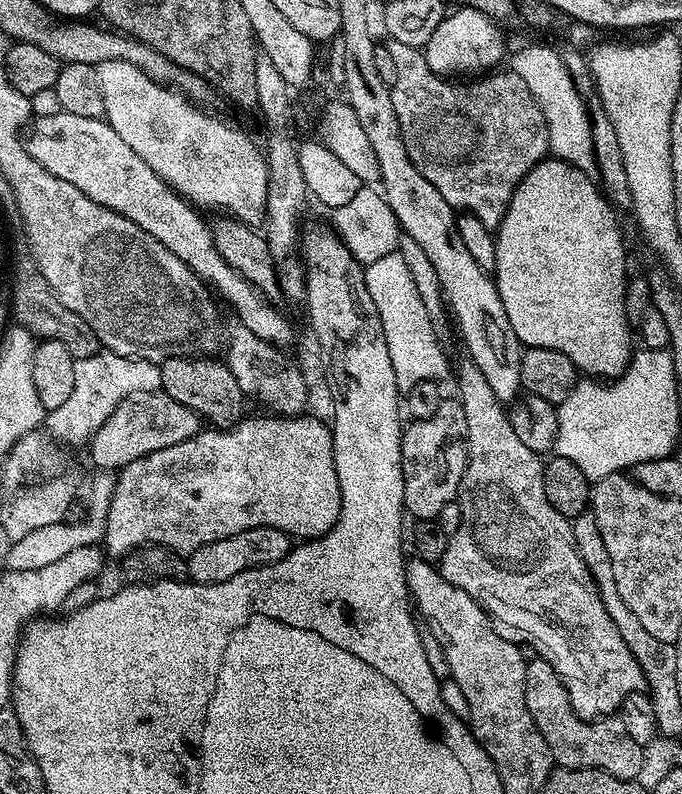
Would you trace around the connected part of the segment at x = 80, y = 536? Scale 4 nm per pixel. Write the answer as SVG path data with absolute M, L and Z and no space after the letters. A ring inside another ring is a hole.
M100 470L95 474L96 476L91 480L88 490L86 519L69 527L70 523L67 521L47 525L31 531L18 540L11 541L8 546L10 548L4 556L5 567L9 571L42 569L53 562L58 562L58 559L62 558L63 555L70 554L71 551L78 550L79 547L100 544L103 541L106 518L109 517L110 498L113 497L113 488L116 485L116 476L108 470Z

